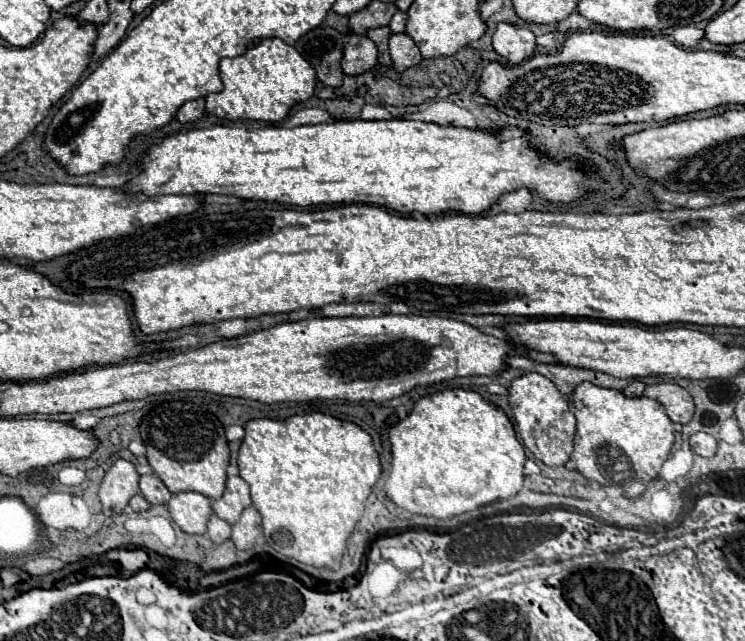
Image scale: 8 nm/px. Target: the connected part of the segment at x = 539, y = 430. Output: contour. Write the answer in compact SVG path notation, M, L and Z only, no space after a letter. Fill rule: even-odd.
M525 373L513 379L509 387L509 405L525 447L549 467L565 465L573 451L575 417L569 411L567 399L557 391L557 387L539 373Z

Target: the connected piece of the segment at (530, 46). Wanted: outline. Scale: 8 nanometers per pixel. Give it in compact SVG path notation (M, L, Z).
M499 23L493 35L493 49L509 63L517 65L535 53L535 35L527 25Z

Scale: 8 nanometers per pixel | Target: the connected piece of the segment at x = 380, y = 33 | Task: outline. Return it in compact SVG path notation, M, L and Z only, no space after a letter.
M385 25L385 27L375 27L375 29L369 29L367 35L369 35L369 39L373 39L373 41L377 43L377 49L379 49L379 63L391 67L391 55L389 55L391 29L389 29L387 25Z

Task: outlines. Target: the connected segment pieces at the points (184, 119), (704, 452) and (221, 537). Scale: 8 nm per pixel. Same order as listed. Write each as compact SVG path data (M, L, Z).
M199 97L199 99L193 99L193 101L187 101L179 111L177 111L177 119L181 123L191 123L191 121L197 121L199 117L203 117L205 113L205 99Z
M693 433L691 437L689 437L689 443L691 443L691 449L697 453L697 455L701 455L701 457L711 457L715 451L717 451L717 447L719 447L719 441L723 441L723 439L719 439L719 433L717 435L709 435L709 433Z
M211 515L207 535L211 537L213 543L223 543L223 541L227 541L231 537L231 525L227 521L219 519L217 515Z

